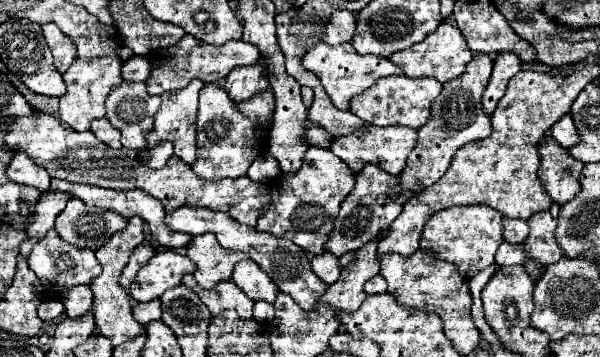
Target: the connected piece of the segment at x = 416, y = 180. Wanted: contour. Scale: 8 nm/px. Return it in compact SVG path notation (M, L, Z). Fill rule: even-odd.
M474 55L474 59L466 65L466 71L458 79L446 81L442 85L440 95L434 99L434 105L430 107L432 111L430 119L418 129L416 147L408 155L408 161L398 185L386 191L390 199L398 199L404 191L414 193L434 185L446 173L450 159L460 147L478 139L486 139L490 135L492 131L490 117L484 115L480 105L482 91L486 89L486 83L490 79L490 71L492 71L492 59L488 55Z

